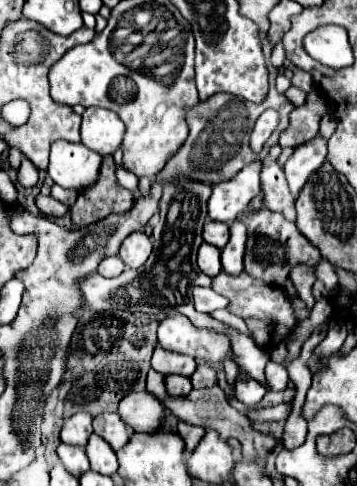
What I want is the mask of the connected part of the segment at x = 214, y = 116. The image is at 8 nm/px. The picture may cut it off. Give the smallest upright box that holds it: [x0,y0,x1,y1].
[158,82,296,184]

